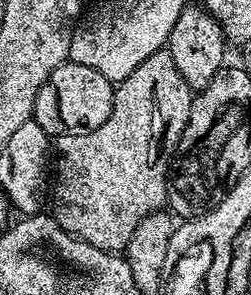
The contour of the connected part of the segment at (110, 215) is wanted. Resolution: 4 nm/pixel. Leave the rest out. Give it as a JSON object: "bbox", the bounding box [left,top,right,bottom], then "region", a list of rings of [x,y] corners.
{"bbox":[51,49,194,252],"region":[[[168,49],[155,52],[151,56],[147,56],[147,60],[143,60],[143,64],[139,64],[139,68],[135,68],[135,72],[131,72],[131,76],[127,76],[123,81],[116,83],[113,91],[113,107],[111,108],[111,116],[107,116],[107,120],[103,120],[103,124],[99,124],[99,128],[94,130],[86,130],[83,134],[62,134],[55,142],[55,174],[57,170],[57,179],[51,182],[51,202],[53,198],[53,210],[51,216],[57,223],[66,230],[71,236],[75,236],[79,240],[83,240],[87,244],[91,244],[100,250],[112,250],[114,252],[124,251],[131,240],[132,233],[135,228],[149,214],[160,211],[166,205],[169,196],[169,179],[171,173],[171,159],[177,148],[177,139],[183,132],[183,128],[187,128],[187,116],[191,116],[191,104],[193,103],[194,91],[189,89],[187,80],[183,80],[183,76],[179,76],[179,68],[175,68],[175,60],[171,60]]]}

